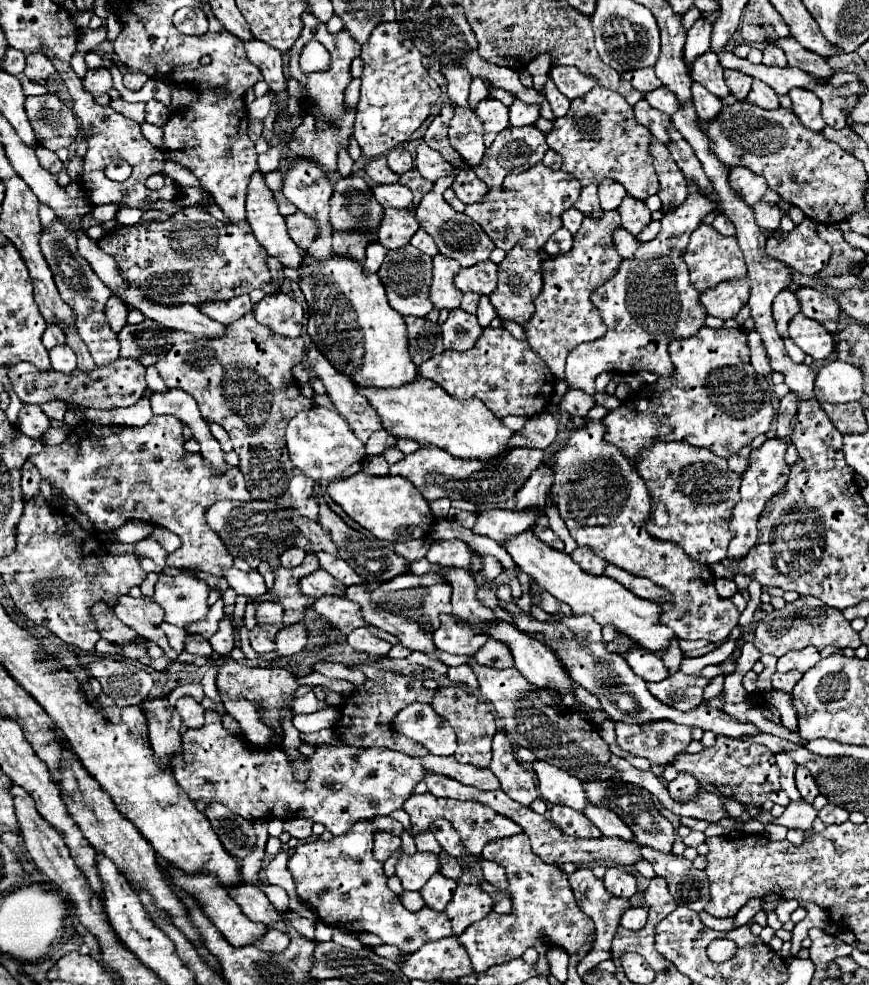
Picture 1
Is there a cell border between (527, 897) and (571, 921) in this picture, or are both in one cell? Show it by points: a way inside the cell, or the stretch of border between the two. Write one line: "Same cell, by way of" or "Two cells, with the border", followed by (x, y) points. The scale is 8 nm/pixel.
Same cell, by way of (559, 904)

